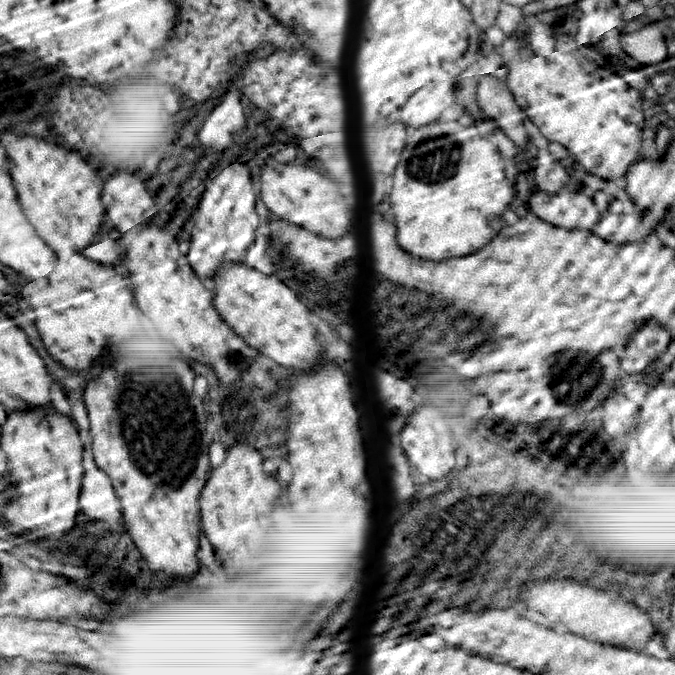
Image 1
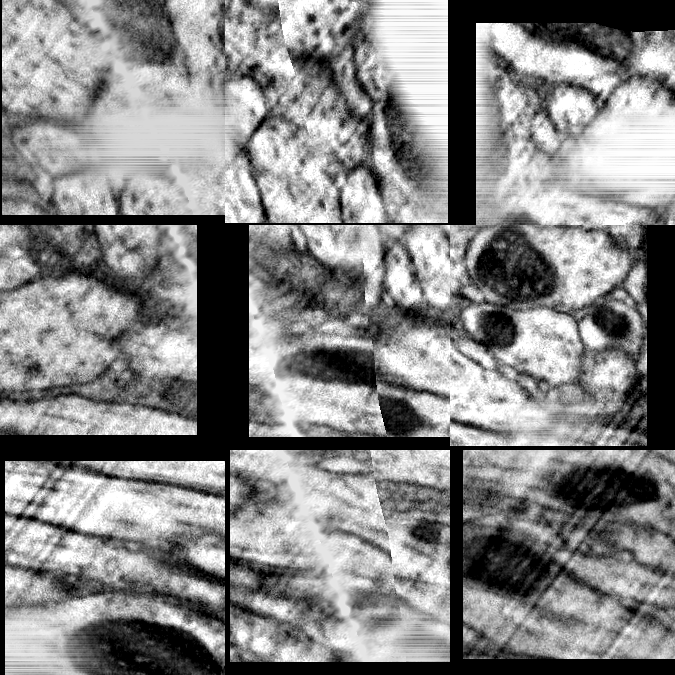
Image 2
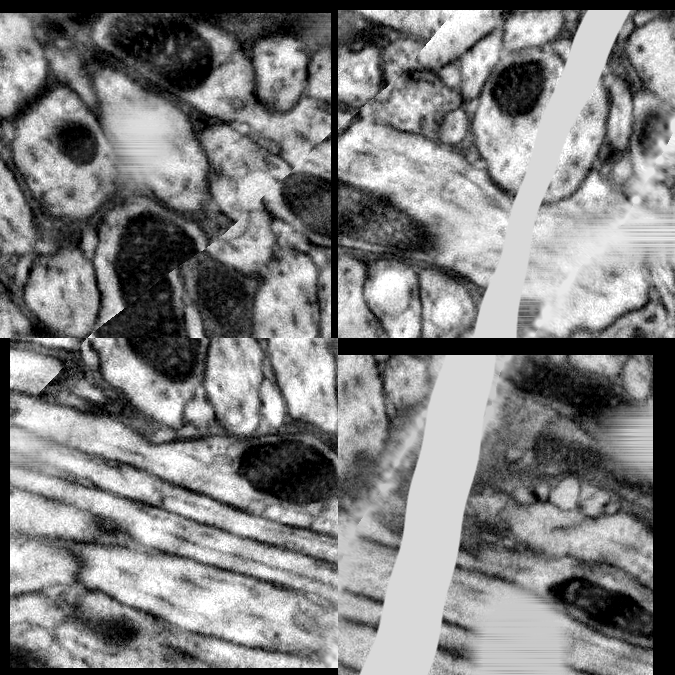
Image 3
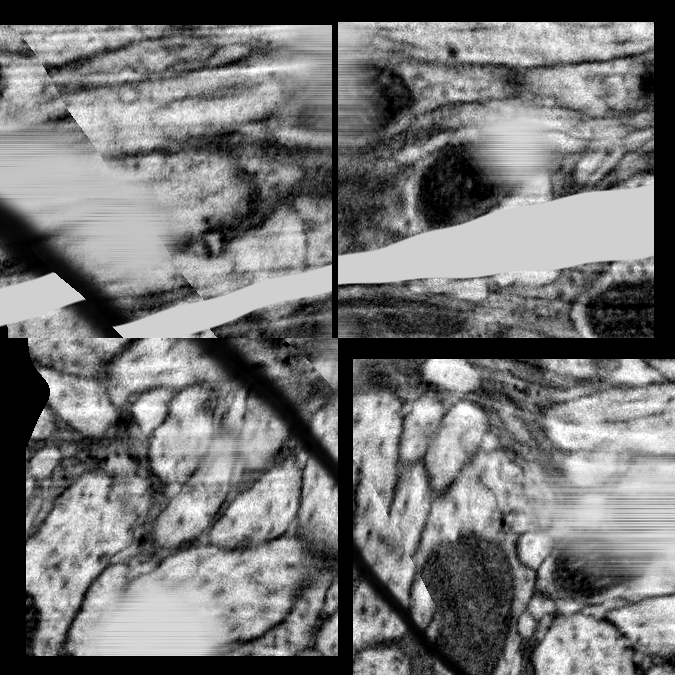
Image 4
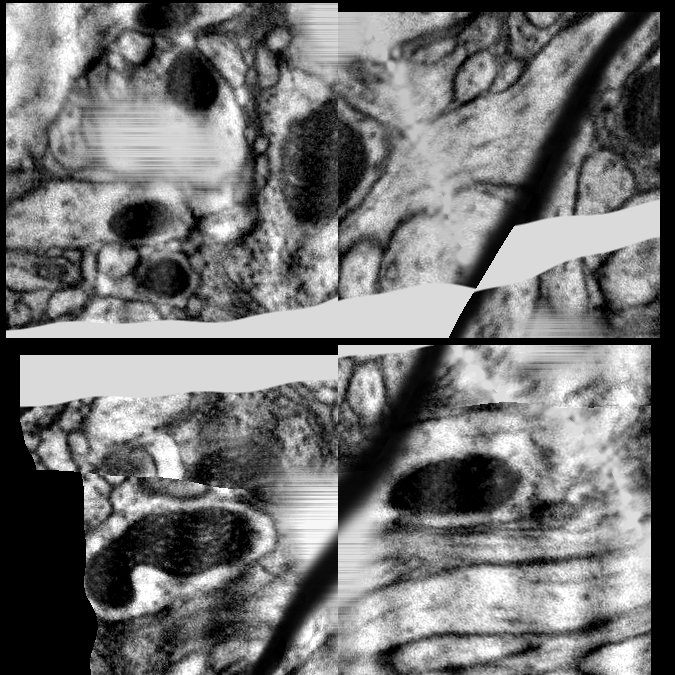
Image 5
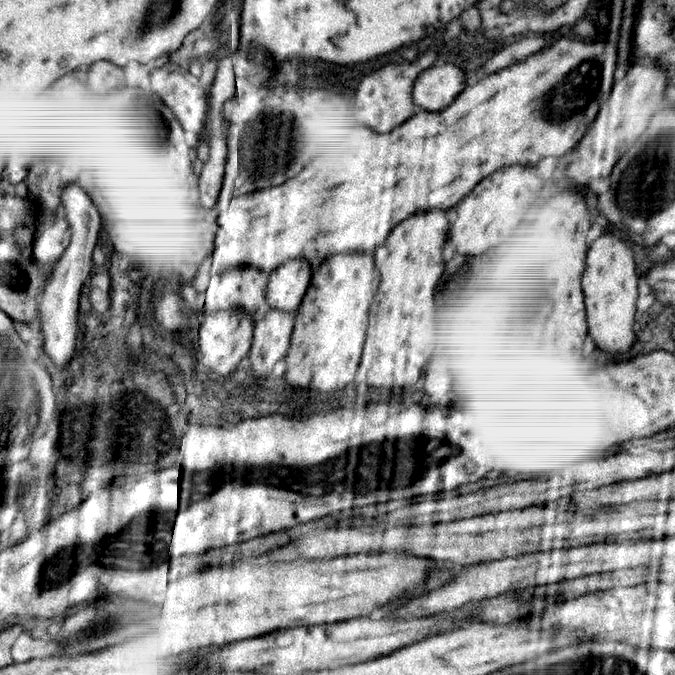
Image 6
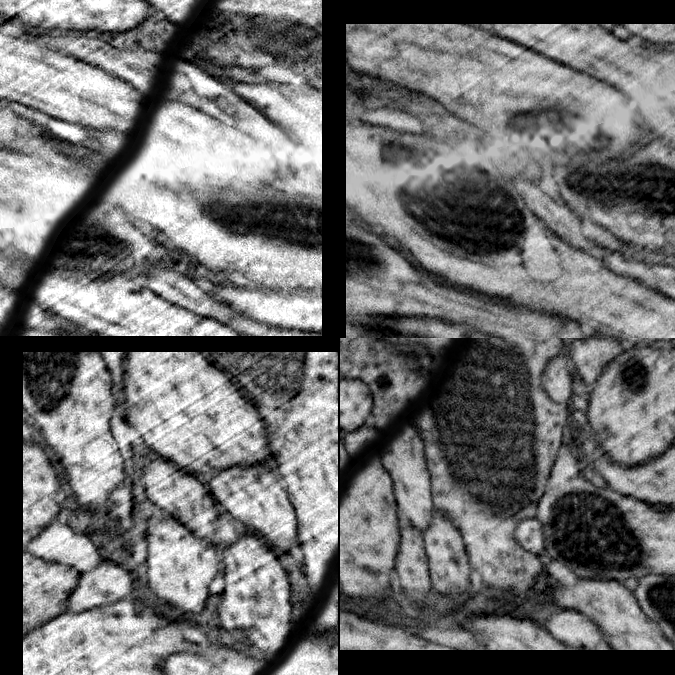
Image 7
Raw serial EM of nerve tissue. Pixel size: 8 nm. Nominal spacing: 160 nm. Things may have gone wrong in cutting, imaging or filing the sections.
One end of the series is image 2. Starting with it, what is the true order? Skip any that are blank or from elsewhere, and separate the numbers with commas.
2, 7, 4, 5, 6, 3, 1

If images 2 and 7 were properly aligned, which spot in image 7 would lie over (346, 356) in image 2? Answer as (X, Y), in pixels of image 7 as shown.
(345, 634)

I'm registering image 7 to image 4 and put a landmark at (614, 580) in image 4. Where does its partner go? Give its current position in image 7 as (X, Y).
(640, 525)

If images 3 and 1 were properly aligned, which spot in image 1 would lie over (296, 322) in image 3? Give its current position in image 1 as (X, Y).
(315, 390)

